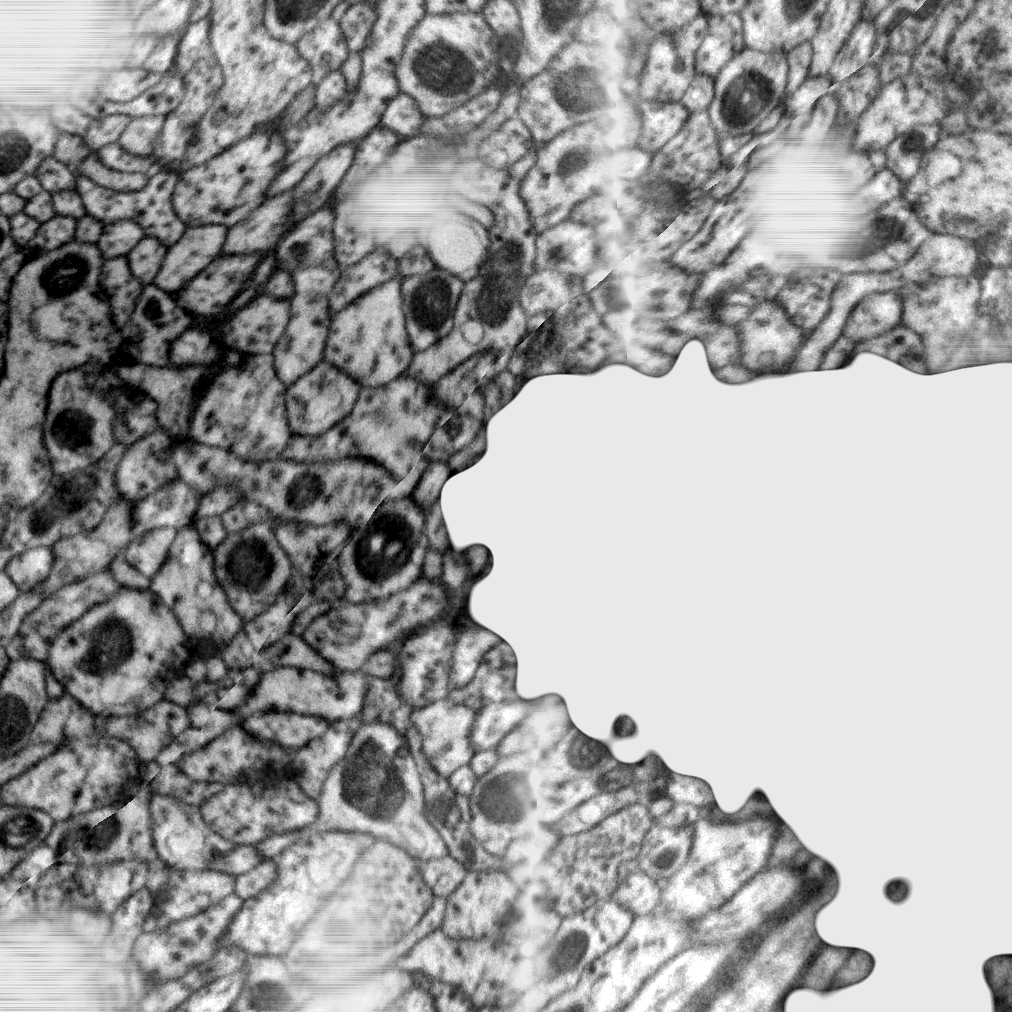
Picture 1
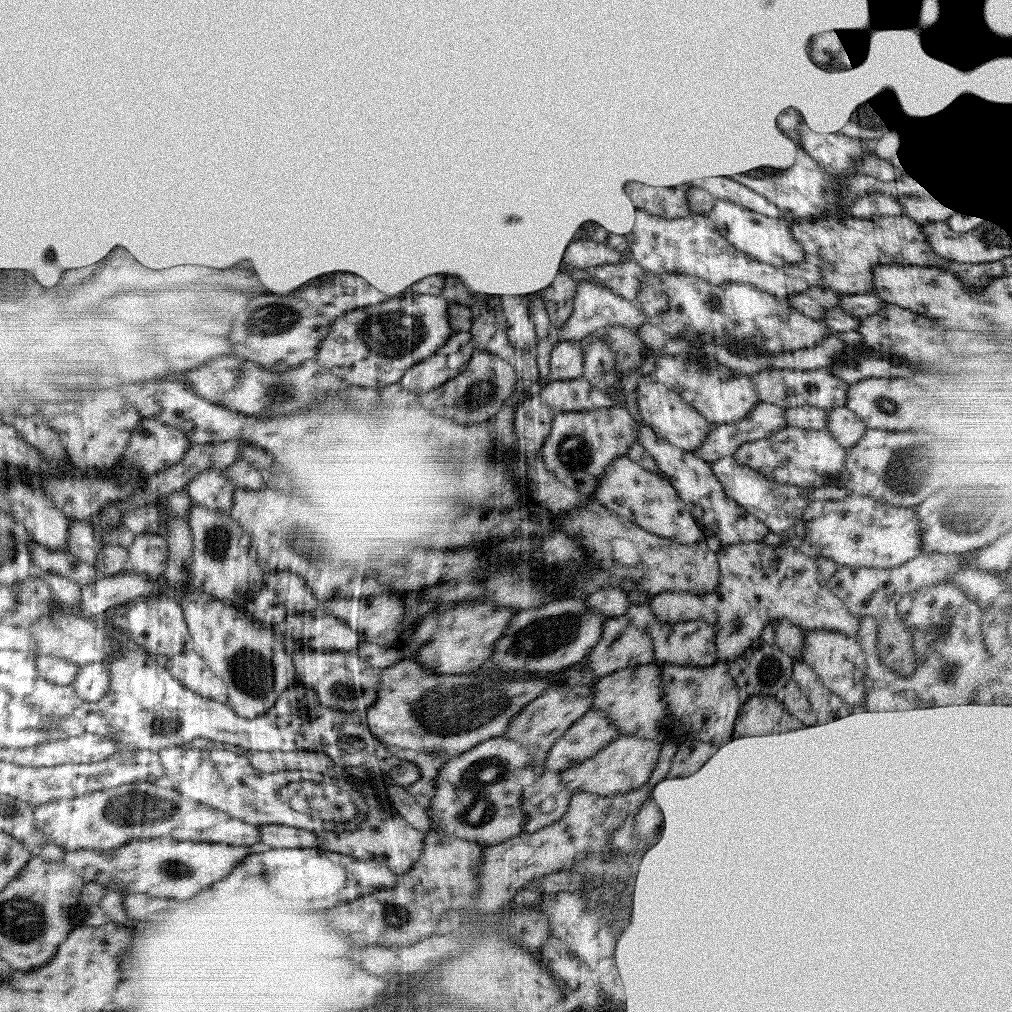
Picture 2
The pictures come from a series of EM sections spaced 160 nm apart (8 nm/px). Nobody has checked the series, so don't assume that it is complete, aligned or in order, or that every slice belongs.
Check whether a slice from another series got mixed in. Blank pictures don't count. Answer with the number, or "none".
none

